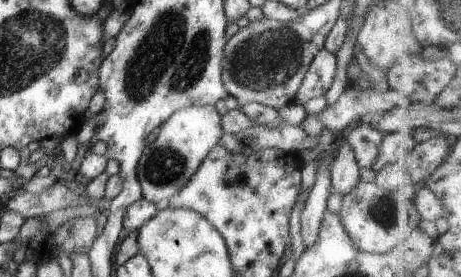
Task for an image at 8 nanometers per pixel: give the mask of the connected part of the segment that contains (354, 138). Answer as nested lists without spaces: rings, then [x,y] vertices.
[[[365,120],[361,124],[354,124],[347,135],[360,168],[371,168],[379,156],[379,146],[384,133]]]

